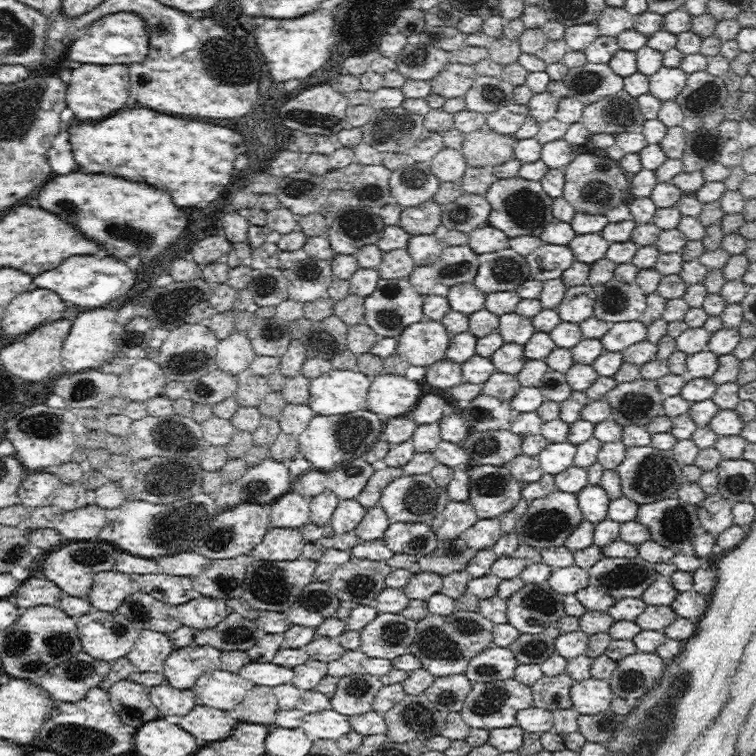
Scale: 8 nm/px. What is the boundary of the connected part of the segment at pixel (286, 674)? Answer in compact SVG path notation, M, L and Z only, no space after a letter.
M252 661L238 671L242 678L259 686L275 687L279 684L290 683L294 676L293 669L274 664L273 662L261 663Z

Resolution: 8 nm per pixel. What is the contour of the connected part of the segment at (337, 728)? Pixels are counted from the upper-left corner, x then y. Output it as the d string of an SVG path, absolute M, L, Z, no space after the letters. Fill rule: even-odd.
M334 709L306 714L301 727L313 741L320 738L338 739L351 731L349 717Z

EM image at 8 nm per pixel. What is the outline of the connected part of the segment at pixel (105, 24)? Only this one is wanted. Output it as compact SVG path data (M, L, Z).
M130 11L107 14L92 23L86 32L80 34L78 38L70 44L66 50L70 50L68 56L70 60L76 60L82 64L94 62L94 64L132 64L132 62L142 62L148 54L150 46L150 33L146 30L146 21L138 13Z

